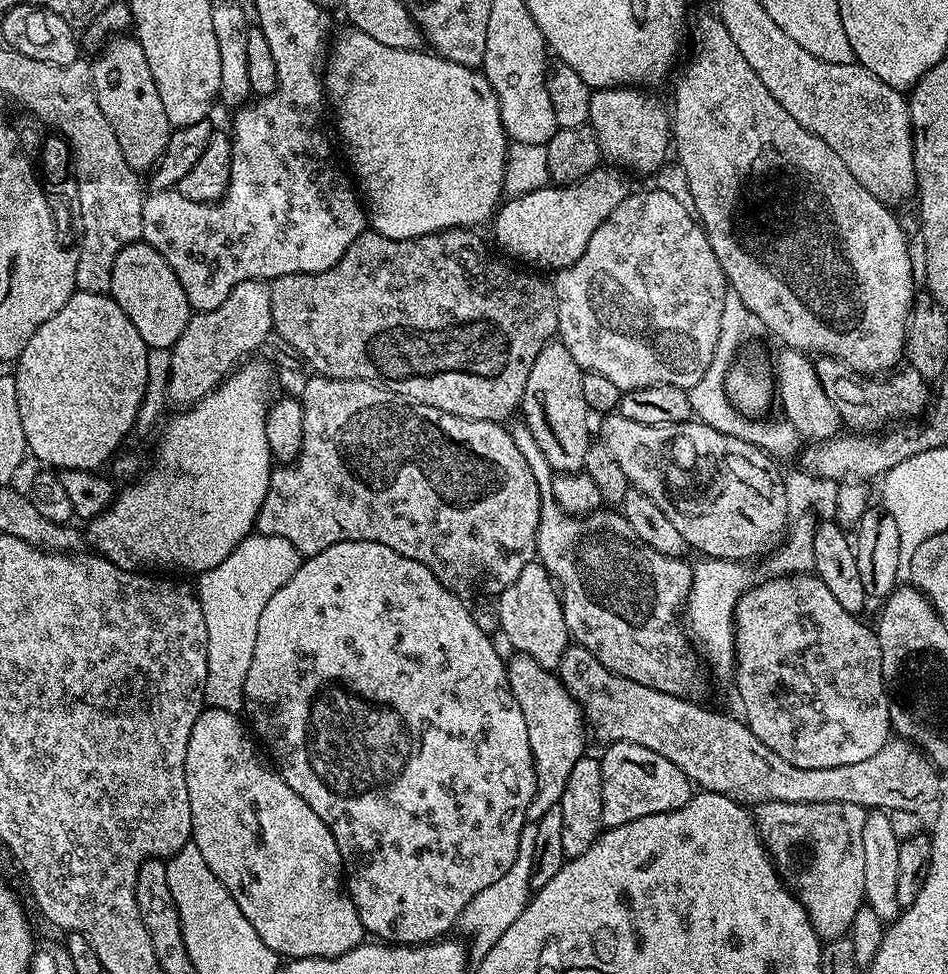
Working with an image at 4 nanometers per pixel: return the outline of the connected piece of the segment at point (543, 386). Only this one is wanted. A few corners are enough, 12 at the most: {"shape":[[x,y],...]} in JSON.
{"shape":[[564,344],[534,358],[522,422],[556,474],[590,443],[584,372]]}

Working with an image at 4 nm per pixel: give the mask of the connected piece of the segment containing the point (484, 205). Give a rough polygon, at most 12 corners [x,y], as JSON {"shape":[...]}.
{"shape":[[348,30],[326,88],[371,227],[471,229],[504,192],[483,71]]}

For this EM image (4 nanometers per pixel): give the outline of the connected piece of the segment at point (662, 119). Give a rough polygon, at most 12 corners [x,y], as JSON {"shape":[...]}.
{"shape":[[632,86],[597,88],[588,124],[617,169],[652,172],[670,116]]}

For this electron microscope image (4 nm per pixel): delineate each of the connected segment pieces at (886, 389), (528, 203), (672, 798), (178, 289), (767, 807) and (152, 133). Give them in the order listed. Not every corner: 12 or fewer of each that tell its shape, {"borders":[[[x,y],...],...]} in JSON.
{"borders":[[[821,356],[815,370],[841,421],[857,433],[925,411],[911,366],[865,378]],[[601,166],[505,199],[497,242],[569,268],[630,189]],[[618,740],[603,749],[602,818],[617,828],[686,806],[670,758]],[[148,244],[114,260],[110,295],[149,349],[187,328],[186,290]],[[764,800],[756,831],[821,941],[865,903],[856,804]],[[140,41],[91,61],[92,89],[137,174],[170,135]]]}

